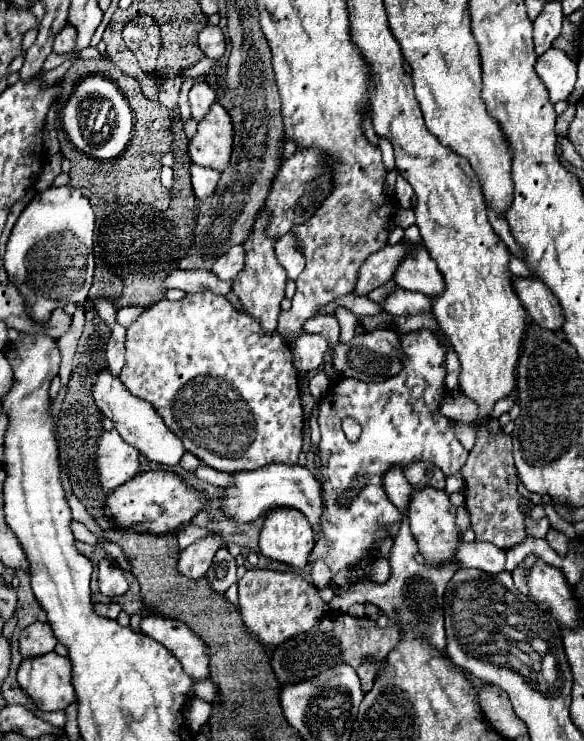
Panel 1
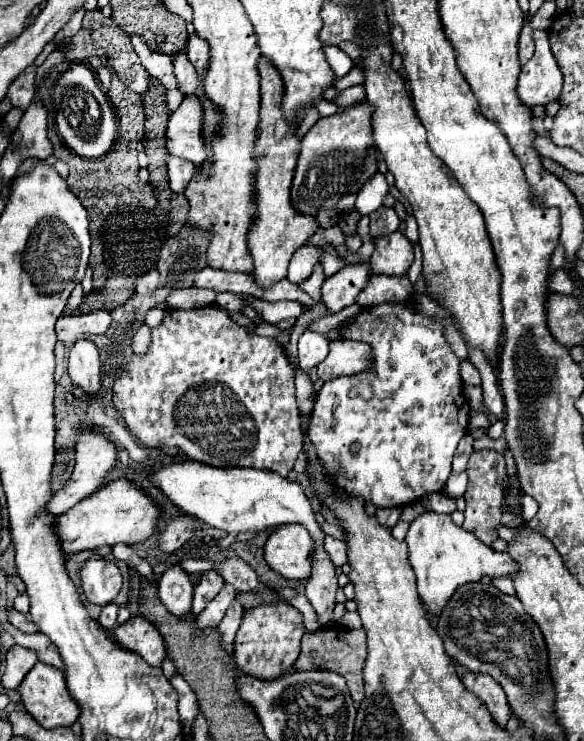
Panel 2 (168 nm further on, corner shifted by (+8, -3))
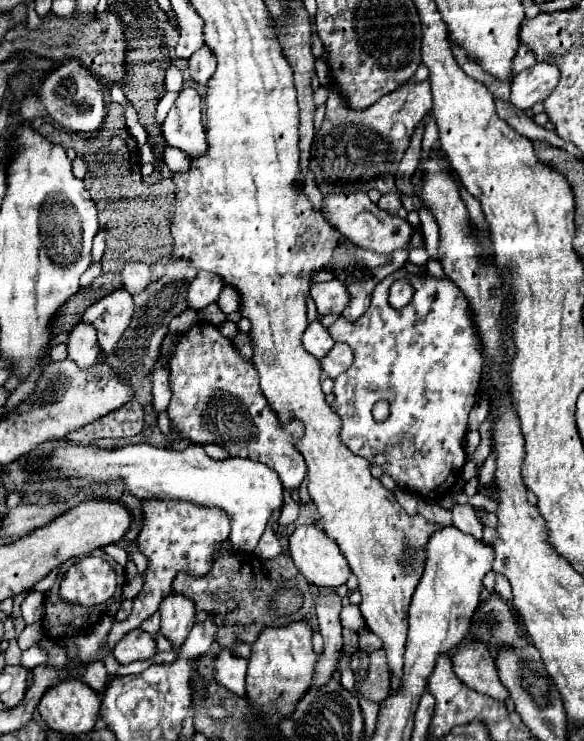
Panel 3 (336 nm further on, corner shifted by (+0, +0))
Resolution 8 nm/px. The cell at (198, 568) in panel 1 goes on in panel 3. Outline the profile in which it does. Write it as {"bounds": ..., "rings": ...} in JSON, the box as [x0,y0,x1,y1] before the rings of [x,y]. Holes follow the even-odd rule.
{"bounds":[160,596,196,648],"rings":[[[168,596],[164,598],[164,604],[160,604],[160,614],[162,614],[160,632],[174,648],[180,648],[194,626],[196,610],[192,600],[184,596]]]}

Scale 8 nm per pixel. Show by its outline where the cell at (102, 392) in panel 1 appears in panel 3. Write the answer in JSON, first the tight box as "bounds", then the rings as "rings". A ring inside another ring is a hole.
{"bounds":[68,324,100,368],"rings":[[[76,324],[68,334],[68,358],[72,358],[80,368],[88,368],[98,362],[100,346],[96,342],[96,330],[90,324]]]}

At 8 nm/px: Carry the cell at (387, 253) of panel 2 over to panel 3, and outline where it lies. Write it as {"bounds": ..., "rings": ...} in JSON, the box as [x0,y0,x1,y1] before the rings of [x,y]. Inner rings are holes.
{"bounds":[322,192,412,254],"rings":[[[354,192],[348,196],[328,196],[322,200],[322,214],[336,230],[340,230],[342,236],[350,238],[354,244],[360,244],[360,248],[368,248],[368,250],[380,252],[380,254],[408,250],[412,226],[404,218],[392,216],[392,214],[380,210],[368,198],[366,192]]]}

